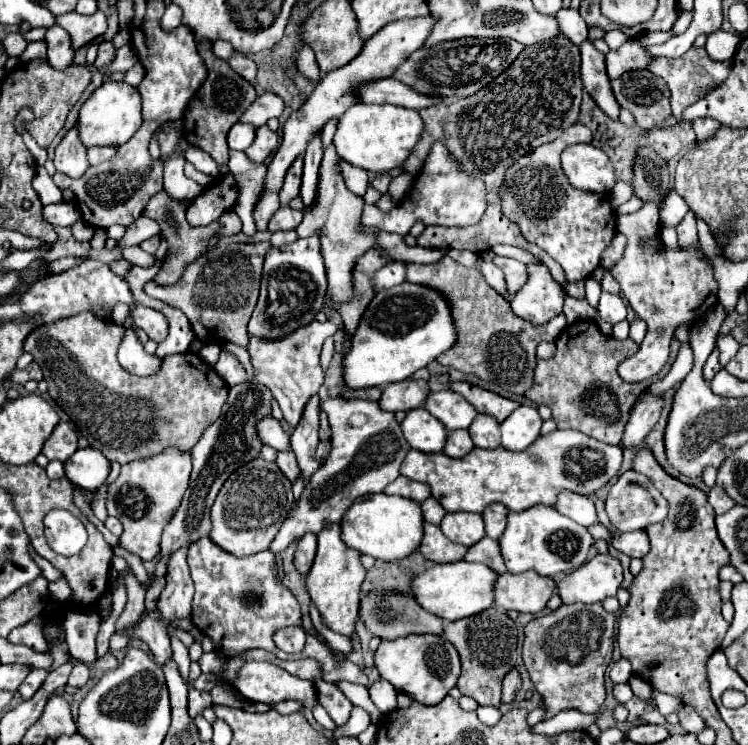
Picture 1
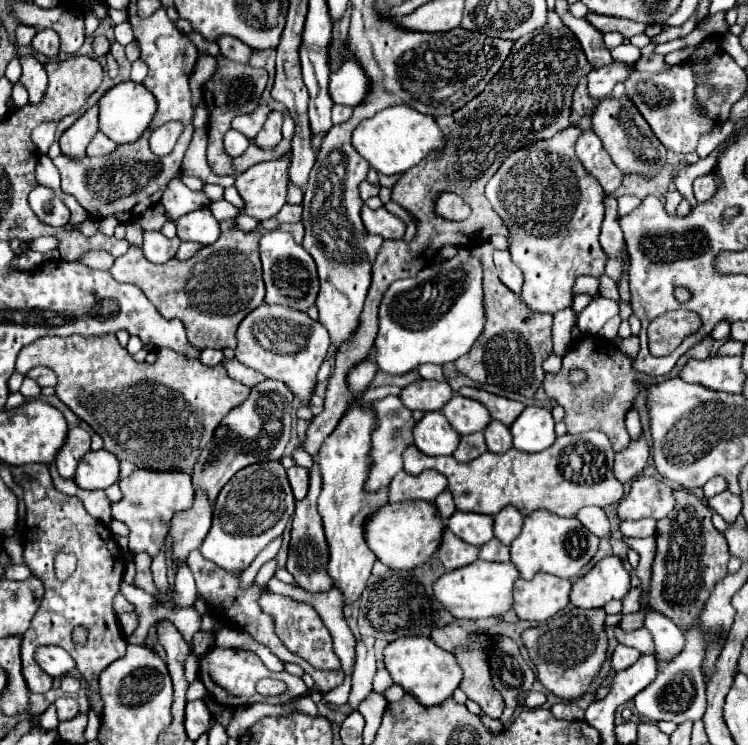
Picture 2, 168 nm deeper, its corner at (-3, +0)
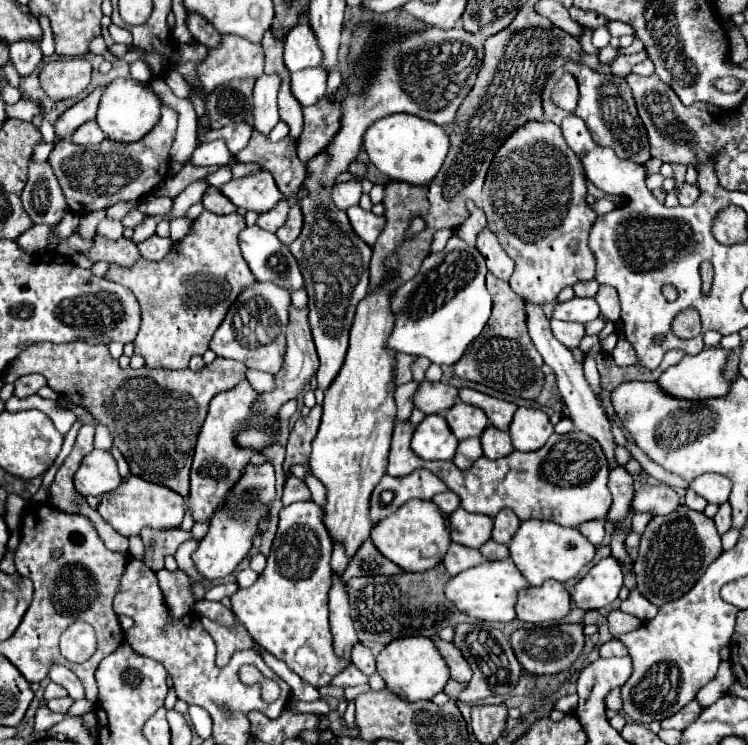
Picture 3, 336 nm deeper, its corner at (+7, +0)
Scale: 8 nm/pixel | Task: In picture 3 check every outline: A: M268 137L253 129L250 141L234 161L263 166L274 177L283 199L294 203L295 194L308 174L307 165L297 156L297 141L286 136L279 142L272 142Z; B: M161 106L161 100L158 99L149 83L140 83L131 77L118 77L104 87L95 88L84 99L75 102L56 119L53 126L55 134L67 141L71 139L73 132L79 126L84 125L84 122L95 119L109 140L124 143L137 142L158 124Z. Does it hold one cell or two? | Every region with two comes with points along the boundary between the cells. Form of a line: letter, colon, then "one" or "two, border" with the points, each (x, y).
A: one
B: two, border (104, 86), (99, 103), (95, 119)

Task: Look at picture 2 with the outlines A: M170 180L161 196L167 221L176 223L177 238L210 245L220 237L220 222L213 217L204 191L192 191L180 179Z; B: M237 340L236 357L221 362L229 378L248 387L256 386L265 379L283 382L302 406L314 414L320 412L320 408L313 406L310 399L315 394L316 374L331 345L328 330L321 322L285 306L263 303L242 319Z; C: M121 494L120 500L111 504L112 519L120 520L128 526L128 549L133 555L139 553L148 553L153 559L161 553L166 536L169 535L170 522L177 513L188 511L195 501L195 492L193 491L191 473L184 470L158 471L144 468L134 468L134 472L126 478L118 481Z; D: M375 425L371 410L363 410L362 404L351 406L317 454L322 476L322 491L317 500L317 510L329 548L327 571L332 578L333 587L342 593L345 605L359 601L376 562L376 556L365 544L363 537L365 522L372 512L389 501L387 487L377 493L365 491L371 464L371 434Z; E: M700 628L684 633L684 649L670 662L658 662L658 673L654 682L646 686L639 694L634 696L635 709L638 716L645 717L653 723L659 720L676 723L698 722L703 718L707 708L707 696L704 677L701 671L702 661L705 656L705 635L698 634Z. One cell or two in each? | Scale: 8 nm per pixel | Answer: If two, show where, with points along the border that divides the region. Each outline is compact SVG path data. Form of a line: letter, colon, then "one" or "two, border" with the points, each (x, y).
A: two, border (207, 203), (205, 206), (182, 215), (174, 222)
B: two, border (235, 358), (258, 371), (265, 378)
C: one
D: one
E: one

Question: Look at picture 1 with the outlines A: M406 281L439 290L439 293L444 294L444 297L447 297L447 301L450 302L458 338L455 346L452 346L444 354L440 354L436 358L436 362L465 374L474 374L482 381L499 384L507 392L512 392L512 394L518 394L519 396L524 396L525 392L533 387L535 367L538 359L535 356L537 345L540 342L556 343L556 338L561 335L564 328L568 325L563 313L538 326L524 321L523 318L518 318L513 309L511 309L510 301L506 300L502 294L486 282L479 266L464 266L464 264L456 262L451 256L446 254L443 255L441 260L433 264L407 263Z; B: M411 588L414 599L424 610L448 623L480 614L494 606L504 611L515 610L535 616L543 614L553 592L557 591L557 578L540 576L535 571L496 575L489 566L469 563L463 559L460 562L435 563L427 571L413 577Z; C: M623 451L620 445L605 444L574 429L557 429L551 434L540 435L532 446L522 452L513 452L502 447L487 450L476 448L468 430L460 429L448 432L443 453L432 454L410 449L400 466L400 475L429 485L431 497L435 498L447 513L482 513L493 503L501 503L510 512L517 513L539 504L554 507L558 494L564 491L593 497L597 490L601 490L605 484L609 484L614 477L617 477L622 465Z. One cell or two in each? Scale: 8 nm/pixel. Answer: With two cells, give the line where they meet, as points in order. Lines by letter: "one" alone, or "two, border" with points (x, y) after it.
A: one
B: two, border (498, 575), (493, 585), (493, 603), (495, 605)
C: two, border (475, 447), (462, 457), (450, 457), (443, 453)

